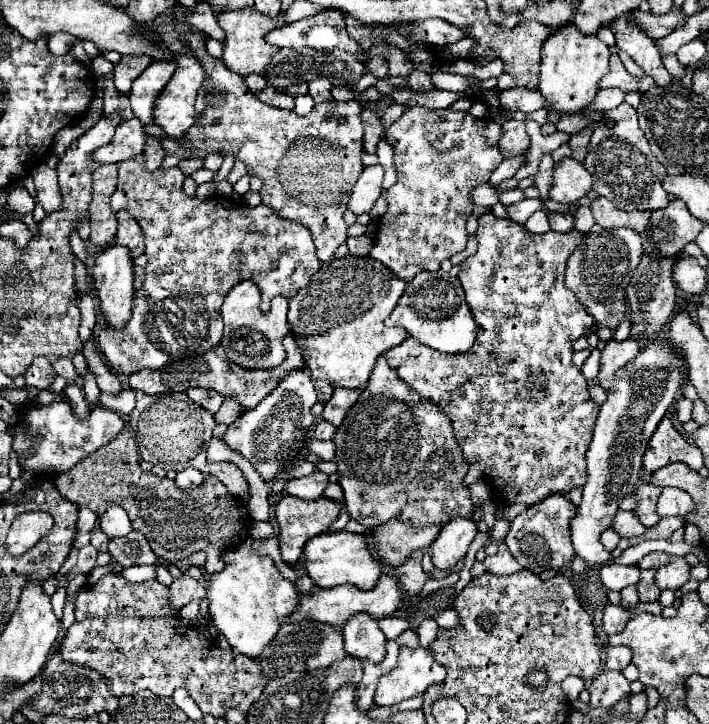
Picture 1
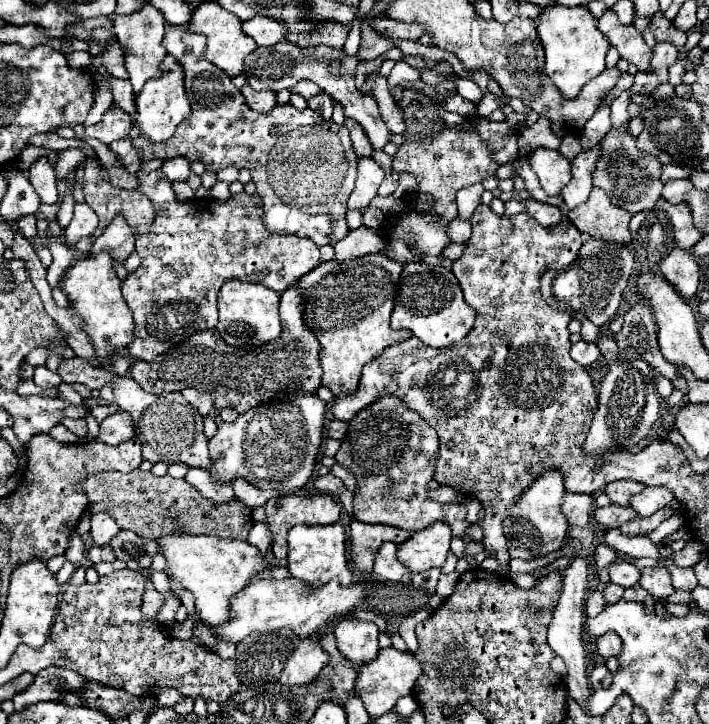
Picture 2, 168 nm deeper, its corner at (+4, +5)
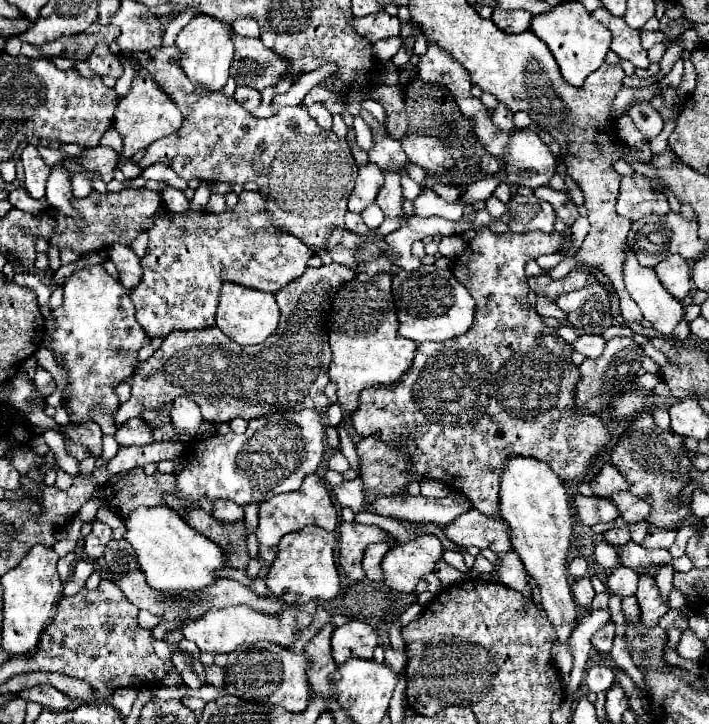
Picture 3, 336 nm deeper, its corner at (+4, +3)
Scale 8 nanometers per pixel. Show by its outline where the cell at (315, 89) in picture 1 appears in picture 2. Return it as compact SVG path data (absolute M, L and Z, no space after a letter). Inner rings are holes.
M318 94L314 98L308 100L308 108L316 110L324 120L330 120L332 118L332 98L328 94Z

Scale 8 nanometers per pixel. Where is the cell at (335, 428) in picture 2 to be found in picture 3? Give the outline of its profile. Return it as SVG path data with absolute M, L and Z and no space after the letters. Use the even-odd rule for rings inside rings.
M340 428L340 452L348 458L348 462L350 462L350 468L354 468L354 470L358 470L358 456L356 456L356 448L354 448L354 442L352 442L352 438L350 438L350 434L346 432L346 430L342 430Z

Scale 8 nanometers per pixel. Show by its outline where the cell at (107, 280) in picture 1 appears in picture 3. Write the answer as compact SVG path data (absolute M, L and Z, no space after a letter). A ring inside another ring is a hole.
M88 266L74 272L64 280L64 304L52 310L56 320L56 332L48 334L52 340L48 348L60 352L66 358L64 370L68 372L70 396L64 402L72 422L90 420L90 408L100 406L108 412L116 412L120 402L114 394L114 386L124 382L138 366L138 350L146 344L148 336L134 318L134 304L130 292L114 280L104 266Z

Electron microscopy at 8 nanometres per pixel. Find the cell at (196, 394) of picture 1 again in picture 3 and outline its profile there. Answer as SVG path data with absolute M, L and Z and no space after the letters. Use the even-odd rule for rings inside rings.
M180 396L178 400L174 400L172 422L174 422L174 428L178 428L178 432L182 434L196 434L198 426L202 424L198 404L186 396Z

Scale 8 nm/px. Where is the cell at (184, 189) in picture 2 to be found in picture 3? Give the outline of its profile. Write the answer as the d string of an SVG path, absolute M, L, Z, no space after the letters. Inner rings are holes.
M166 188L166 190L162 192L162 198L164 198L166 208L170 208L172 212L184 212L184 210L190 208L190 202L188 202L188 198L184 196L184 192L180 192L180 190L176 190L176 188Z

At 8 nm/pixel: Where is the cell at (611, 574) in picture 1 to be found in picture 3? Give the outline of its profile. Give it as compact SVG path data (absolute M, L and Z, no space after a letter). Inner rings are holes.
M616 566L614 572L608 576L610 592L616 592L620 596L634 596L636 586L638 586L638 574L632 568Z

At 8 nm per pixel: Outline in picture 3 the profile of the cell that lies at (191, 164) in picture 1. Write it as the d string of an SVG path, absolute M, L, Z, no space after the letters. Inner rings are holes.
M154 164L154 166L148 166L142 170L142 178L146 180L158 180L158 182L164 182L172 188L178 188L178 190L186 190L188 188L188 182L182 180L178 174L172 172L172 168L166 168L166 164Z

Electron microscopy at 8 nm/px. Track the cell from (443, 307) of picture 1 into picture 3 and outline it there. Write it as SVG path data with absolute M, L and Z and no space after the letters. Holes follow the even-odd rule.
M422 266L414 272L398 270L392 278L392 292L400 322L398 334L414 342L444 342L448 338L462 336L474 322L474 300L448 268L442 270L436 266Z

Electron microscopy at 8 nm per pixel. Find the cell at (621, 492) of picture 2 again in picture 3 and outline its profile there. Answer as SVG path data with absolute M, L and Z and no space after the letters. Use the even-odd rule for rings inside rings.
M604 464L600 474L592 480L590 486L596 496L610 498L618 490L628 490L628 480L612 464Z

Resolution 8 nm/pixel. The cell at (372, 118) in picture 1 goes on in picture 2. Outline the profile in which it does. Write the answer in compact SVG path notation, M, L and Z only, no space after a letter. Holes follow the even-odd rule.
M346 120L344 126L350 130L350 138L352 138L352 146L354 146L356 156L358 158L372 156L372 146L370 146L370 140L366 138L366 132L362 130L362 126L358 126L358 122L354 122L354 120Z

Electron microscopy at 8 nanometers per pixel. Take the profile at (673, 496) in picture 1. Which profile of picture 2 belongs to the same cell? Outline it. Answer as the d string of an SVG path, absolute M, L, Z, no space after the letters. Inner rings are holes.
M646 486L640 494L634 494L630 498L630 506L636 510L638 516L650 516L656 510L660 510L662 506L670 506L672 500L674 500L674 496L664 486L658 486L658 488Z

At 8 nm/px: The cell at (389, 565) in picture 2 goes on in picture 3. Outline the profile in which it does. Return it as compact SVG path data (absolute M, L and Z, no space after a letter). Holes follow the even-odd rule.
M386 542L382 544L372 544L366 548L364 552L364 560L362 560L362 568L366 572L366 576L370 580L376 580L376 582L382 582L384 580L384 572L382 572L382 558L386 556L386 552L390 550L390 546Z

